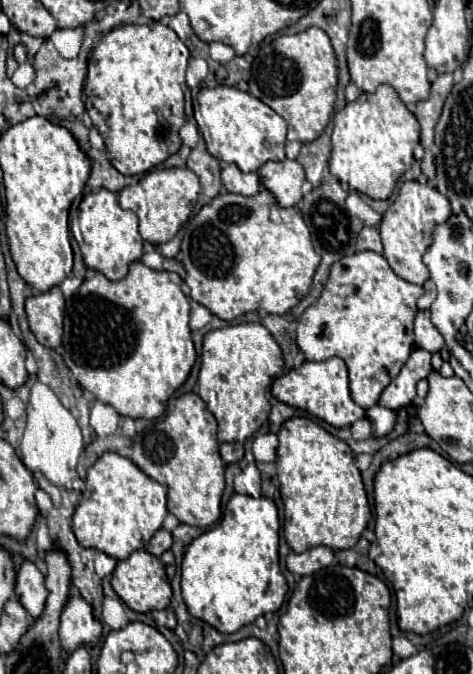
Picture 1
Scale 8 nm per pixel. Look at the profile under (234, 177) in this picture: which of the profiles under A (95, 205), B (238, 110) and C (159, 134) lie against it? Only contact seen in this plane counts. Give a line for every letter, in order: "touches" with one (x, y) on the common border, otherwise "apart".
A: apart
B: touches (239, 167)
C: apart

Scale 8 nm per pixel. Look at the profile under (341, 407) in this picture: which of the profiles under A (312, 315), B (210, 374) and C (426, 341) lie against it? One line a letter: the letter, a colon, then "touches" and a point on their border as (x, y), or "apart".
A: touches (347, 376)
B: touches (273, 382)
C: apart

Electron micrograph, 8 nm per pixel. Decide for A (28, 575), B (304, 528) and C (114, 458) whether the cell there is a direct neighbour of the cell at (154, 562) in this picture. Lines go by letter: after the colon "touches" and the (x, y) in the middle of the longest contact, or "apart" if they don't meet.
A: apart
B: apart
C: touches (130, 553)

